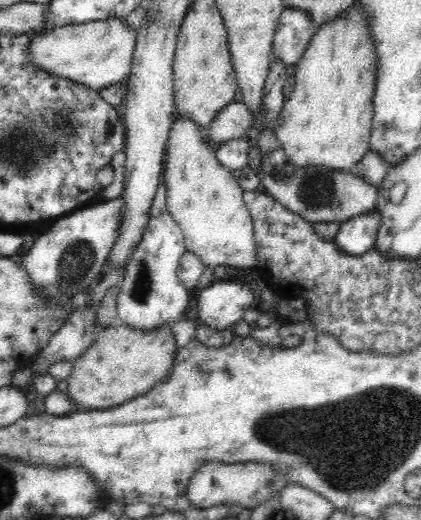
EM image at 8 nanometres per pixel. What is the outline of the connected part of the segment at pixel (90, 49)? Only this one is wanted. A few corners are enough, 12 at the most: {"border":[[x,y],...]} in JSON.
{"border":[[119,17],[56,27],[33,57],[92,90],[123,85],[137,33]]}

